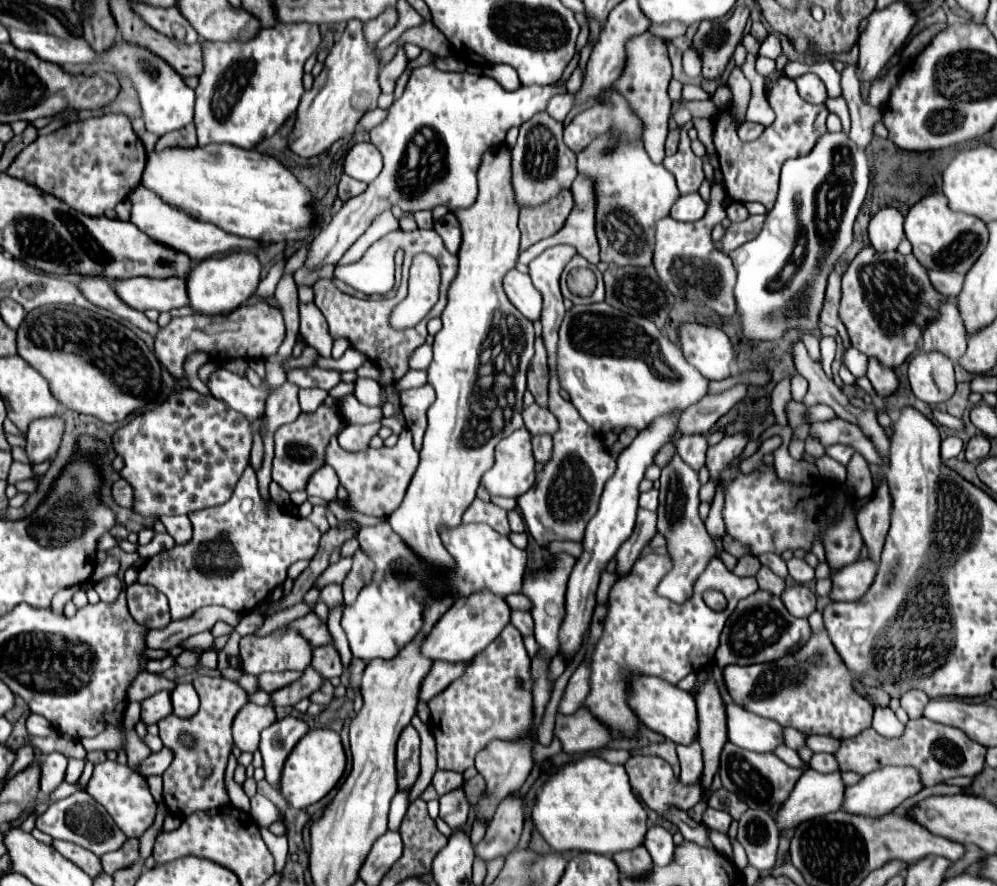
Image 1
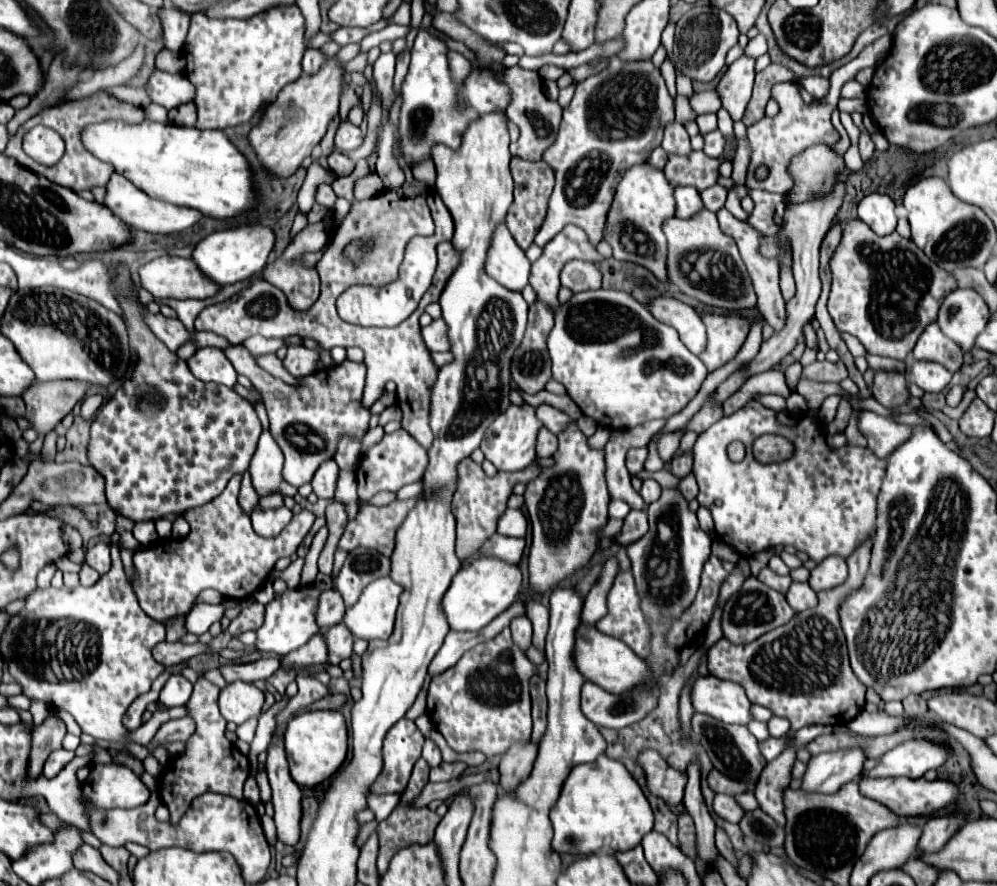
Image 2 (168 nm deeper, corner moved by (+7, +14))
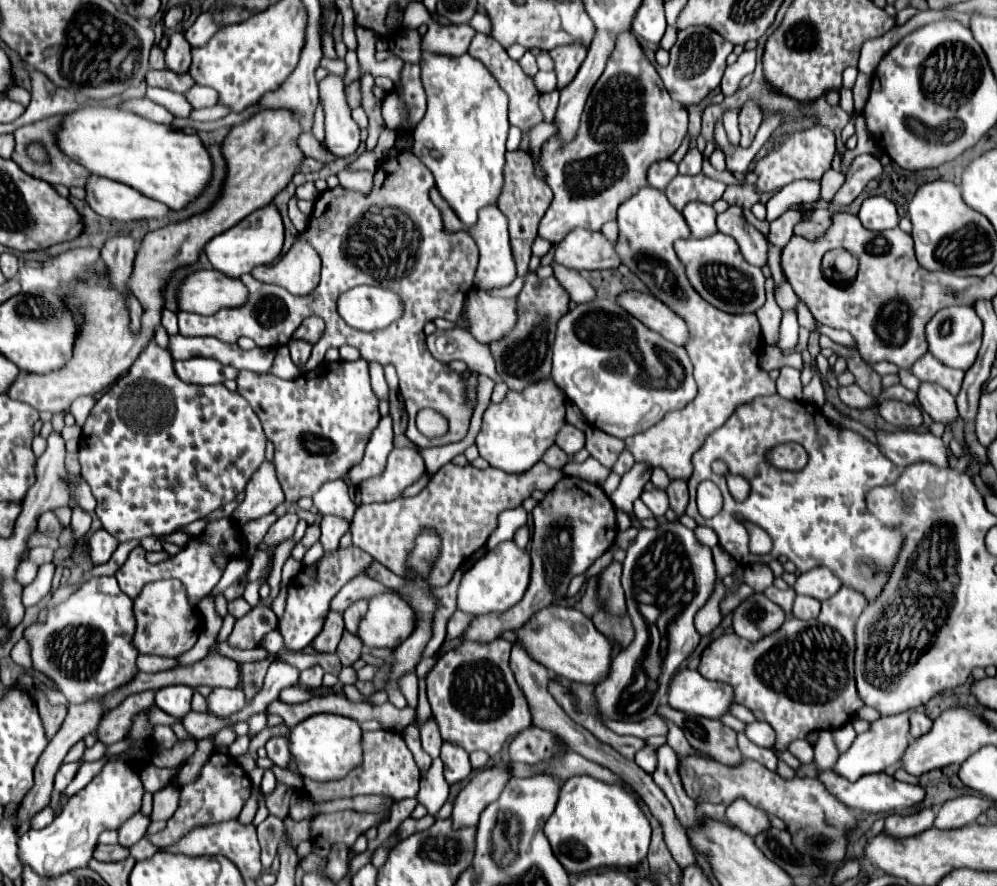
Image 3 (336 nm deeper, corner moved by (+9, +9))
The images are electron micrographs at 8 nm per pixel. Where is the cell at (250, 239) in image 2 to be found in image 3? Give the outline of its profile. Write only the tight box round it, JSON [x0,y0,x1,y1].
[206,203,284,279]

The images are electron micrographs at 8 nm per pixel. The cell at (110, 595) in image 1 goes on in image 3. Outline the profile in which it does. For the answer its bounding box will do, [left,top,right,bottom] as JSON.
[88,529,118,565]

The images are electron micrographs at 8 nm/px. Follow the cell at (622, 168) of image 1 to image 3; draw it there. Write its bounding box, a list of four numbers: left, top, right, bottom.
[616,187,776,479]

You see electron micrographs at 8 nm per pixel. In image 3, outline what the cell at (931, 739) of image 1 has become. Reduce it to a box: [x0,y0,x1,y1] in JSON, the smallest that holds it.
[788,739,814,763]

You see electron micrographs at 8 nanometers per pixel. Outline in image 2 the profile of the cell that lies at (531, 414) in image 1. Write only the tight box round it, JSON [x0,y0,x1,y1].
[536,404,570,434]

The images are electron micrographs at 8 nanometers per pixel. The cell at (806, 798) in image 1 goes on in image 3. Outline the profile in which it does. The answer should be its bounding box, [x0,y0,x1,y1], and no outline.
[834,713,910,781]

